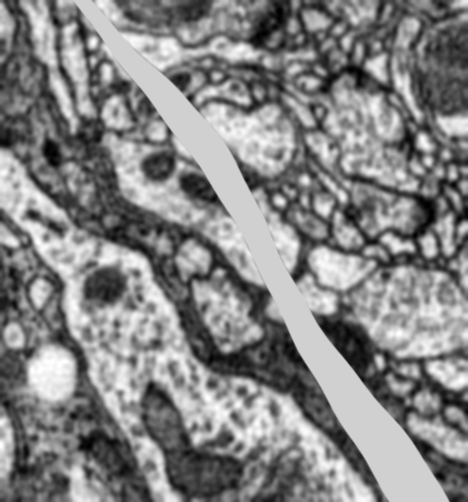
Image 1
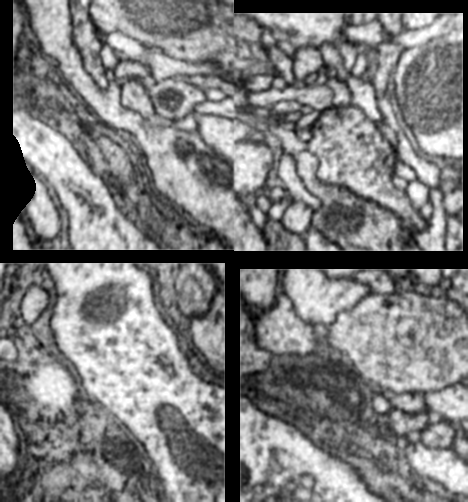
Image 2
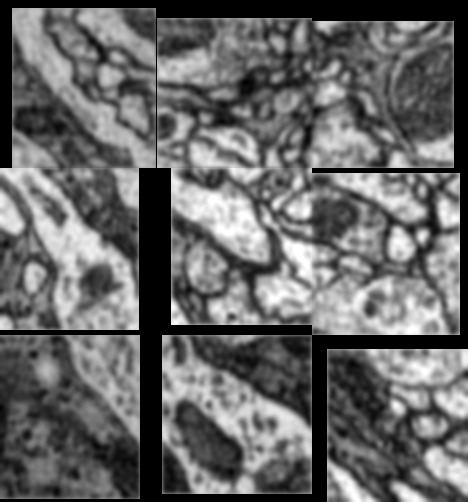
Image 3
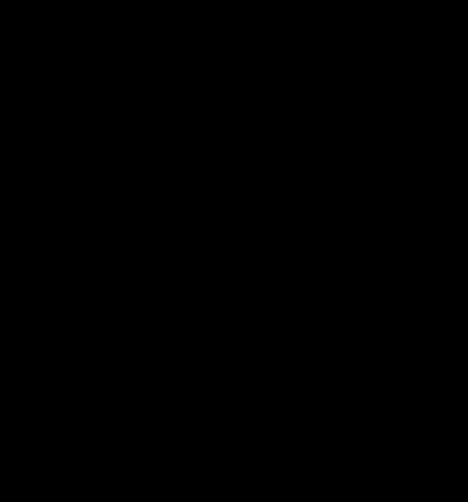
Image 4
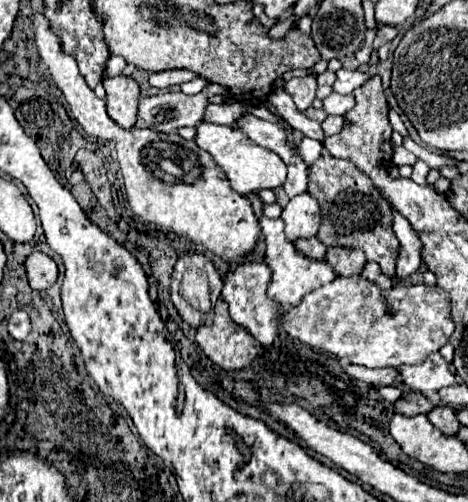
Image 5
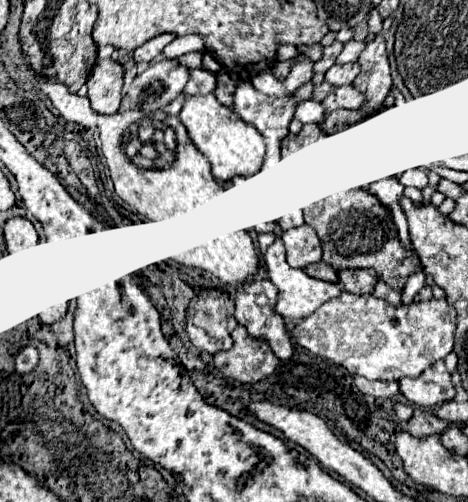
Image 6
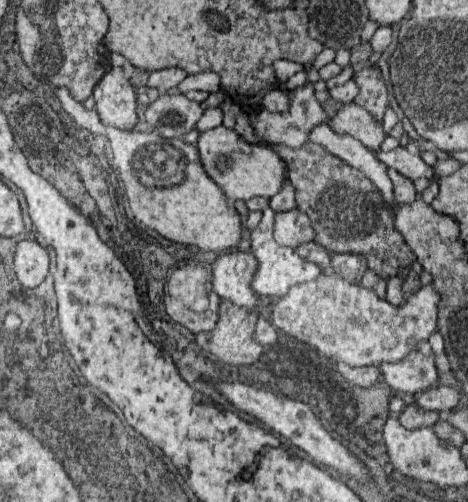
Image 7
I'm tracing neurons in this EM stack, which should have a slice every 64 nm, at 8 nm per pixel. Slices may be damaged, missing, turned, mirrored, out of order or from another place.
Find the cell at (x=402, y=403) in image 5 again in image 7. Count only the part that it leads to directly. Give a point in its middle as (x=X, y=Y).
(x=412, y=419)

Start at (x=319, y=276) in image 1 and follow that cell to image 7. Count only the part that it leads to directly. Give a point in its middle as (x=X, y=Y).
(x=279, y=268)

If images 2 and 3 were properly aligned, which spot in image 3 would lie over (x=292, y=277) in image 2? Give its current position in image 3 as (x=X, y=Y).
(x=295, y=250)

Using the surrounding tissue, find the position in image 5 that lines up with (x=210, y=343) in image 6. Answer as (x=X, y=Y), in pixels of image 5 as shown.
(x=192, y=320)

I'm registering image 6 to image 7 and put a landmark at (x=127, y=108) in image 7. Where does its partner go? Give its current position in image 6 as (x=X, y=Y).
(x=114, y=92)

